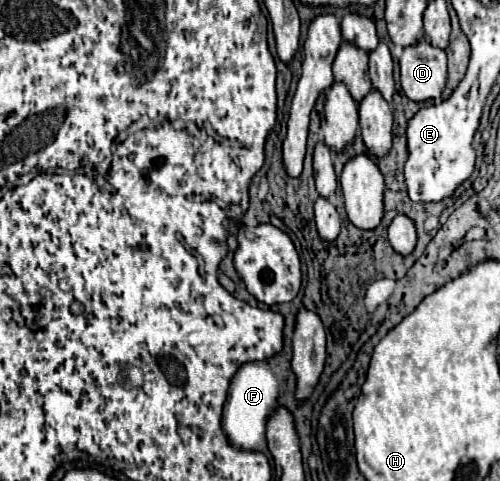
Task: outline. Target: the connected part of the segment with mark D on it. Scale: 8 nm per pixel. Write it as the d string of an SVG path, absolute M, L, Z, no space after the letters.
M427 36L403 48L399 66L401 86L409 100L421 102L441 96L447 80L447 56L441 48L433 48Z

